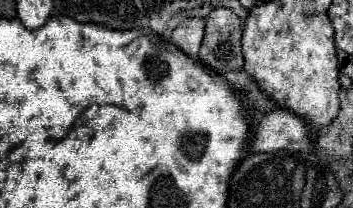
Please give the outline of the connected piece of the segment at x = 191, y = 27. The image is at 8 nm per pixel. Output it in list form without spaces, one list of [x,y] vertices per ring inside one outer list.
[[[189,19],[187,23],[179,25],[173,33],[171,33],[171,43],[181,49],[185,55],[189,55],[191,59],[197,59],[199,53],[199,45],[203,41],[205,35],[205,25],[201,19]]]

